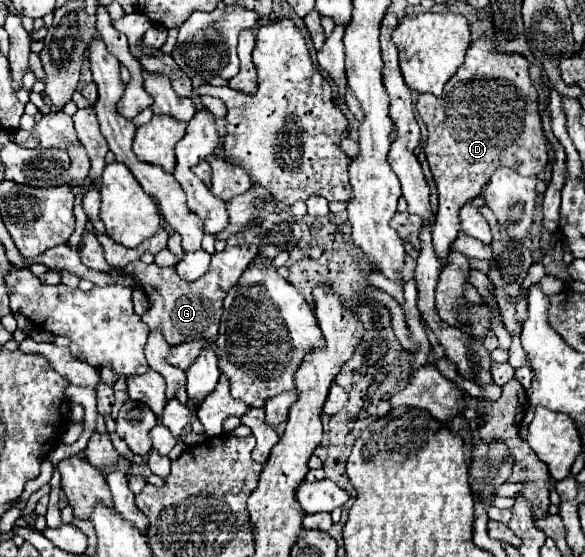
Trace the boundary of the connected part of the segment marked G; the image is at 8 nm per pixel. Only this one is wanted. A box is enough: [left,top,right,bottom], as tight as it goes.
[123,224,261,344]

